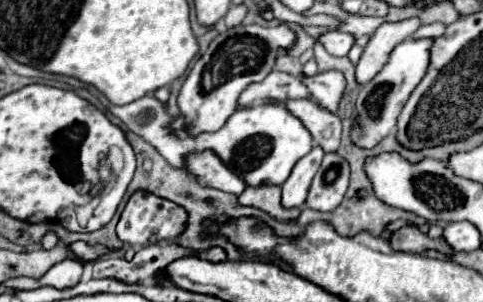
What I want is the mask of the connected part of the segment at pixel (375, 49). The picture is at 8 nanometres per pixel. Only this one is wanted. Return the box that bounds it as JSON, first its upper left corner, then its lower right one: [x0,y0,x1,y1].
[355,19,421,85]

